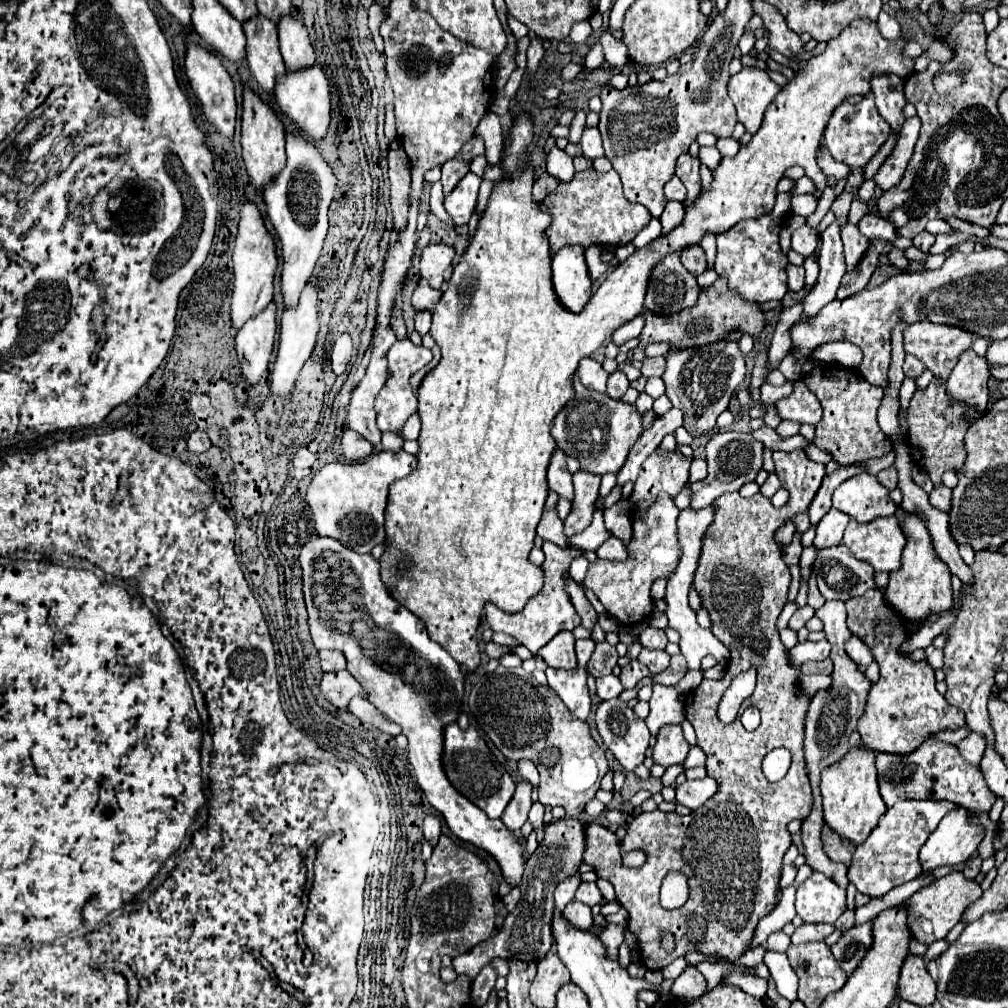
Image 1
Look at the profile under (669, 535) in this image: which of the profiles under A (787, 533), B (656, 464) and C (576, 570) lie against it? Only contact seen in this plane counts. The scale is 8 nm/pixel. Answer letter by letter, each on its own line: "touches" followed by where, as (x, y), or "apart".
A: apart
B: touches (654, 502)
C: touches (586, 572)

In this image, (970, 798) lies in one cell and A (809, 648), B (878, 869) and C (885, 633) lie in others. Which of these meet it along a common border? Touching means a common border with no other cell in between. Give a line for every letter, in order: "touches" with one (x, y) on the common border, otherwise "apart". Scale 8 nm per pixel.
A: apart
B: touches (927, 799)
C: touches (905, 753)

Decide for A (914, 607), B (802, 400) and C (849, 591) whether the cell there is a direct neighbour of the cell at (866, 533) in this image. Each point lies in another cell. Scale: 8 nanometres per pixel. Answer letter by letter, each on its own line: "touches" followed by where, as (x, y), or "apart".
A: touches (902, 550)
B: apart
C: touches (858, 558)

